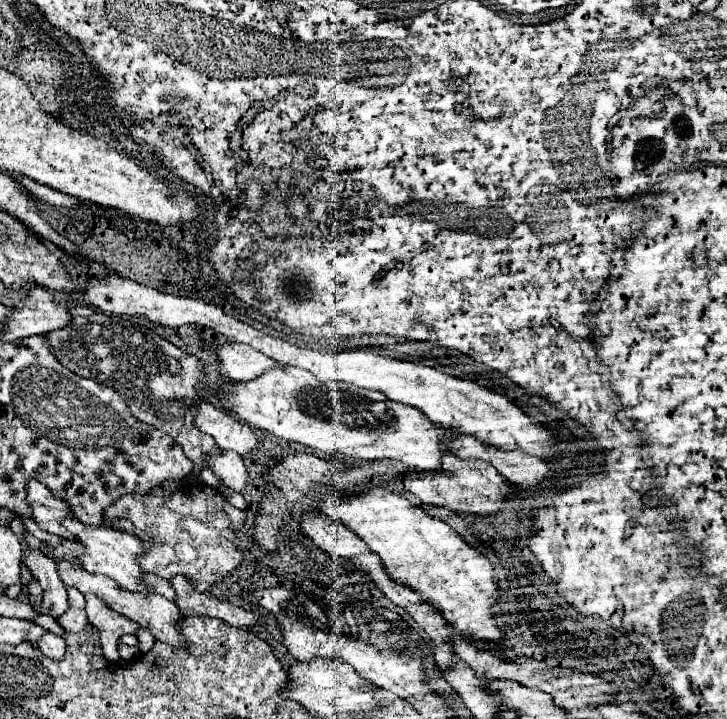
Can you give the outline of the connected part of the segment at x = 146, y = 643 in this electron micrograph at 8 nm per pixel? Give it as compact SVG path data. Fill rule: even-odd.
M139 627L139 631L137 631L137 641L139 641L139 651L141 653L147 653L151 647L153 647L153 643L155 643L155 637L151 635L151 633L147 633L143 627Z

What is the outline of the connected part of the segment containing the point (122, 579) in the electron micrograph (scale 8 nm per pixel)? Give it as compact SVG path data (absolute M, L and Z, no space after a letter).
M67 517L63 519L63 527L67 527L69 533L83 545L83 553L79 555L79 561L89 573L103 573L103 575L115 579L121 587L125 587L129 591L149 593L149 589L139 585L139 577L143 575L143 571L137 563L137 555L143 553L143 545L141 545L139 537L125 533L125 531L111 529L111 527L89 527L89 525L83 525L83 523L67 519Z

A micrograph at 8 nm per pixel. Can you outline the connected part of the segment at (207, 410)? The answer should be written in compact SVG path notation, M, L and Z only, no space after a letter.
M201 401L193 419L195 427L209 433L221 449L231 449L239 455L249 455L257 449L255 433L239 419L231 417L225 409Z

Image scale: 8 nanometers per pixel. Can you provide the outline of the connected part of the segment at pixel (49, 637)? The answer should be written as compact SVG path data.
M47 631L41 641L37 641L37 647L47 655L47 657L53 657L53 659L63 659L65 655L65 641L59 637L59 635L53 635L51 631Z

